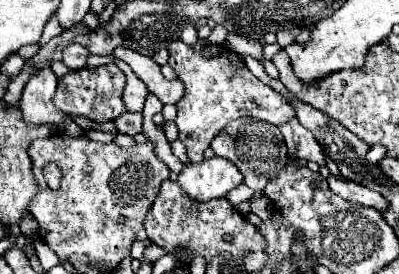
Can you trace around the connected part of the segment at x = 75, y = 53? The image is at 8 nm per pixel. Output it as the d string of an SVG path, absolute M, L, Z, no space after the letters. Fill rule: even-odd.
M69 44L65 50L63 50L63 62L67 68L71 70L81 70L87 66L87 58L89 58L89 50L81 44Z

